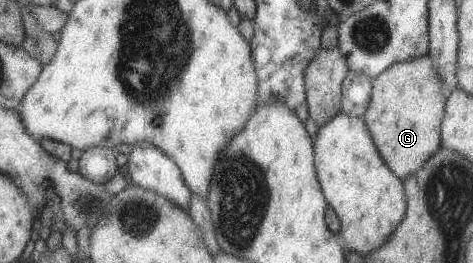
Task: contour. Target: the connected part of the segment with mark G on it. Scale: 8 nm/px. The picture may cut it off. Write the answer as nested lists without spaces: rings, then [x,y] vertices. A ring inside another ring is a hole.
[[[429,54],[392,63],[373,79],[370,105],[364,121],[382,159],[401,180],[414,175],[414,171],[418,171],[418,167],[422,167],[426,159],[440,149],[446,103],[442,79],[438,77]]]

